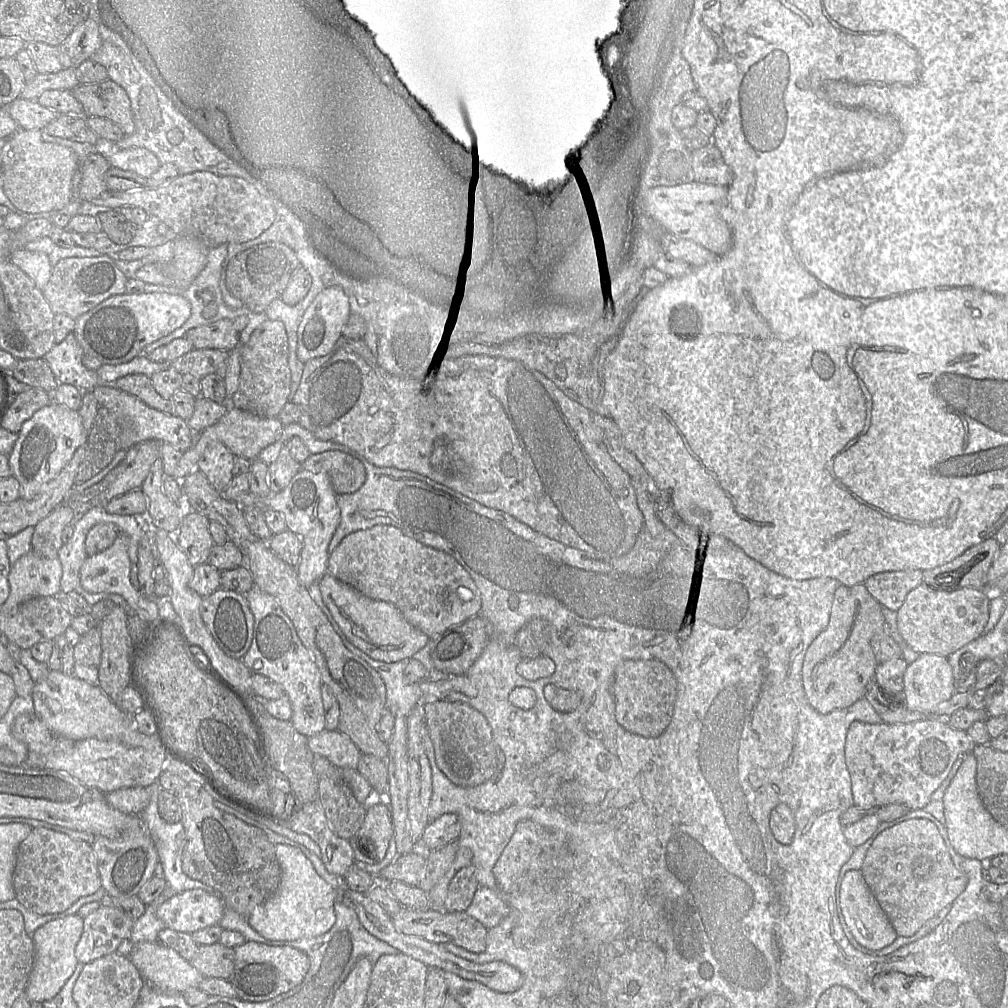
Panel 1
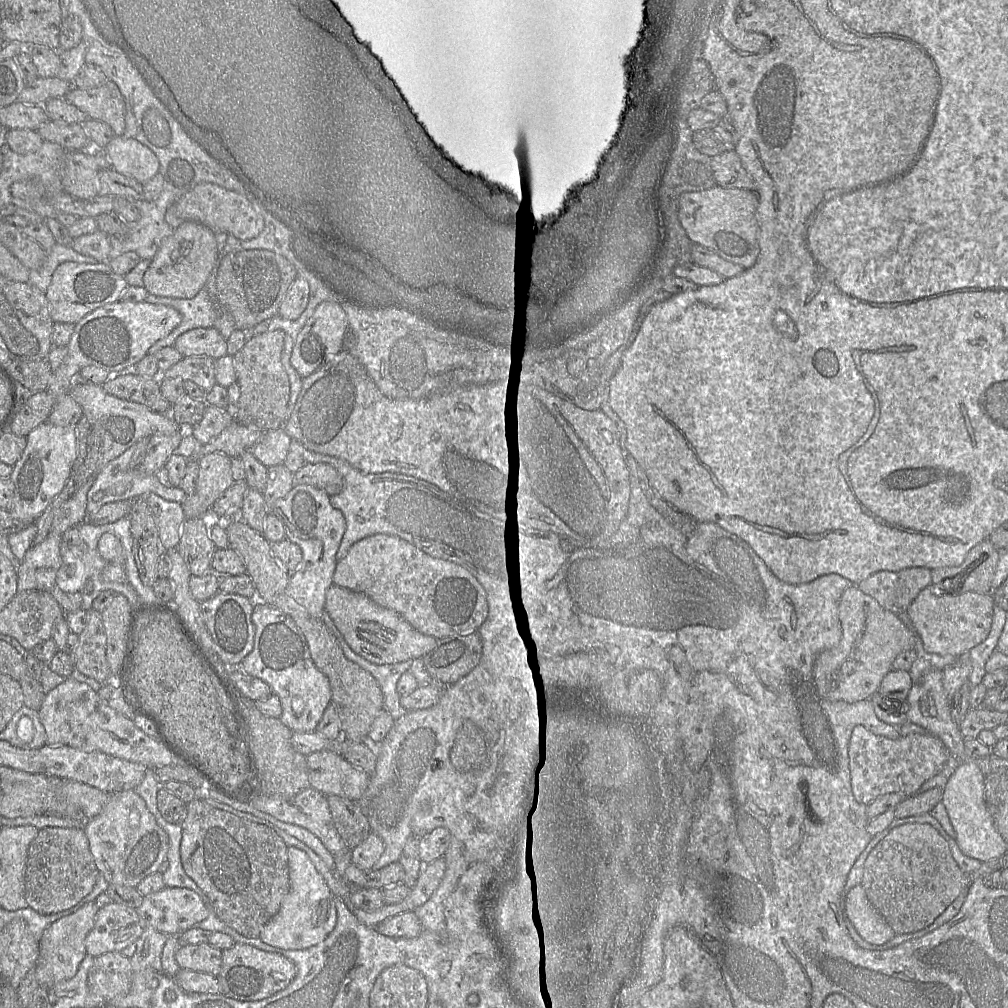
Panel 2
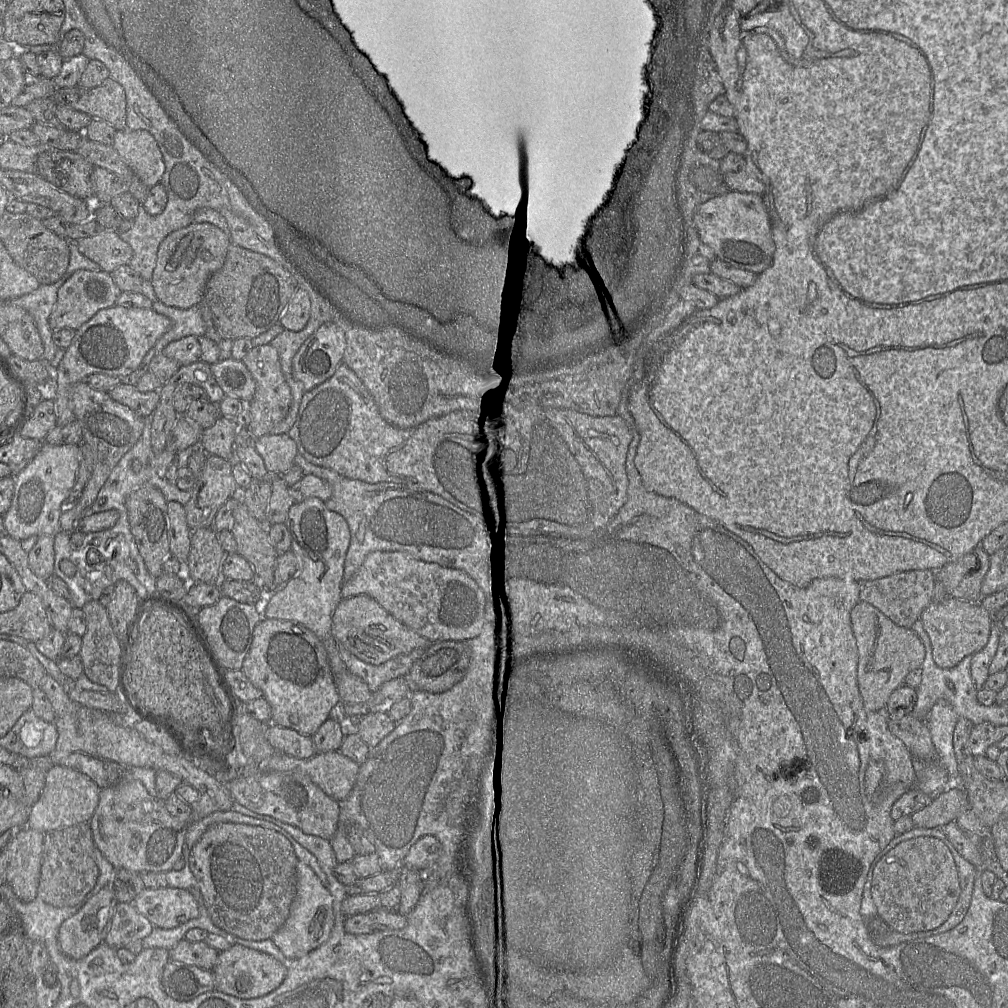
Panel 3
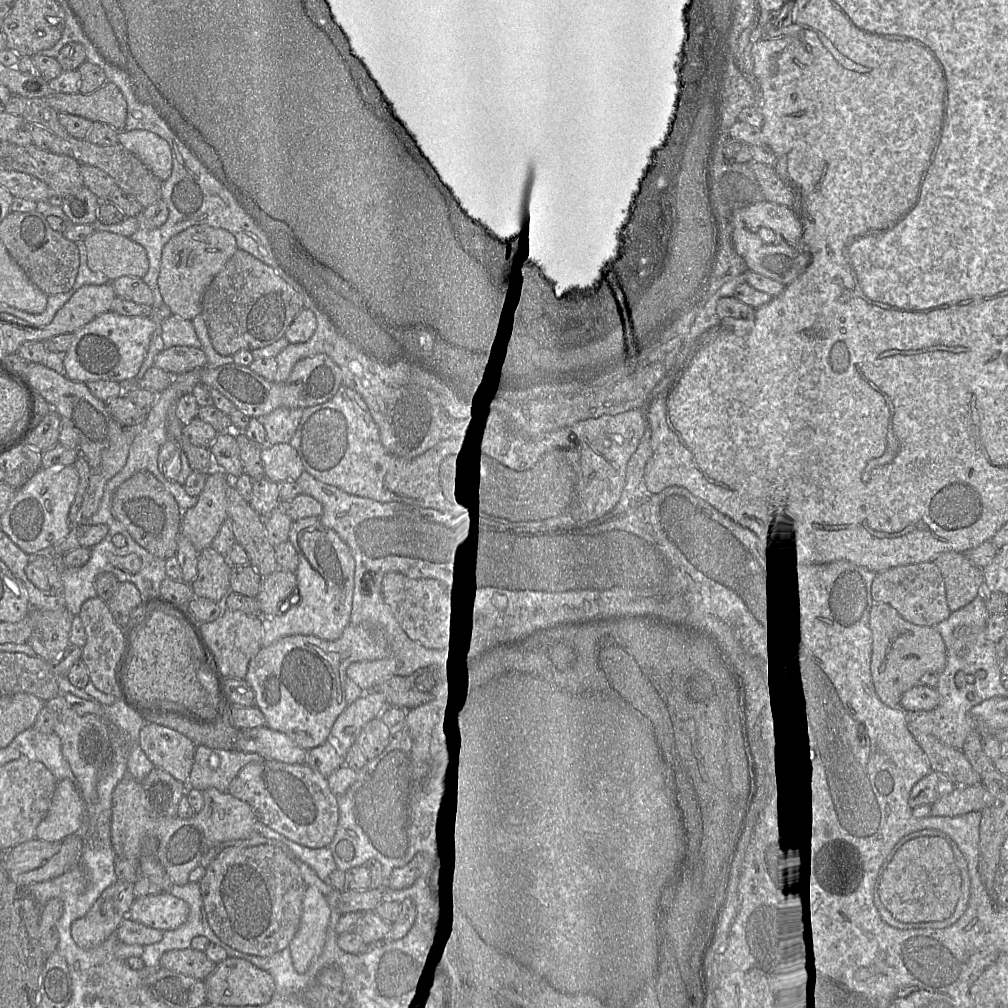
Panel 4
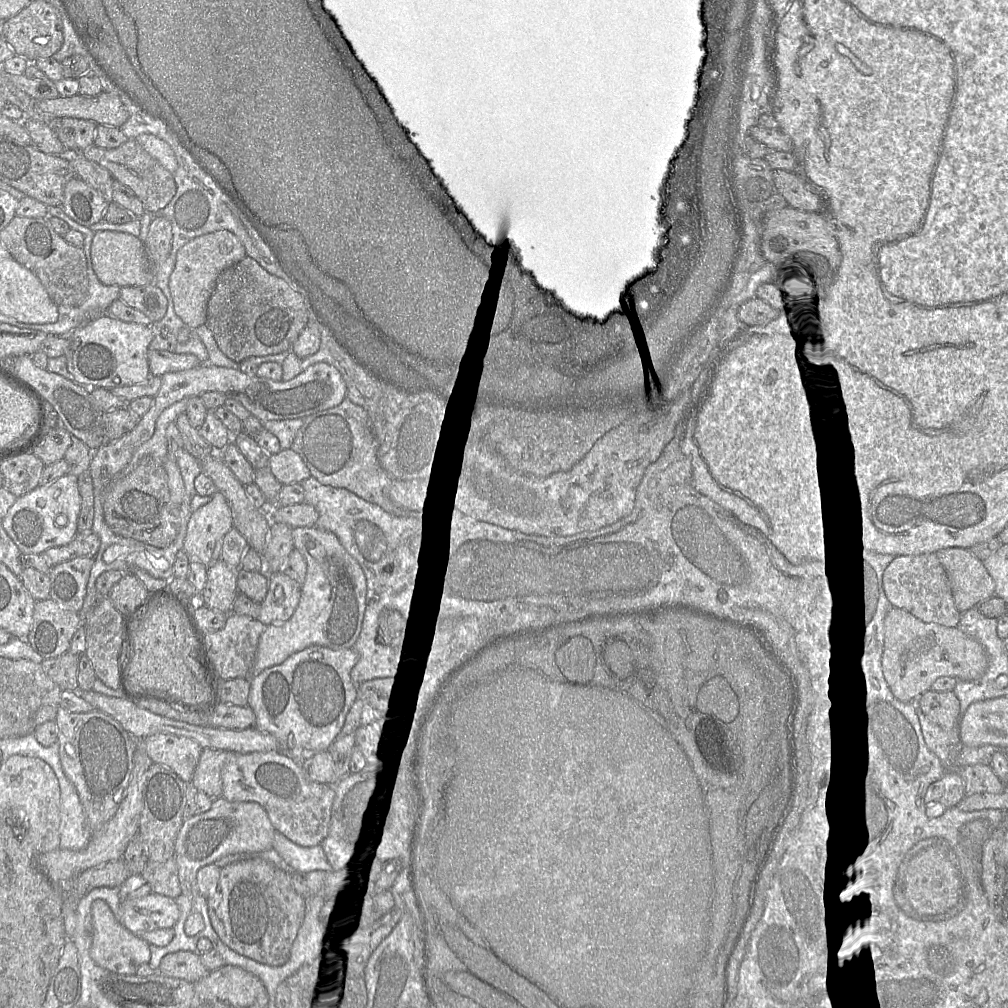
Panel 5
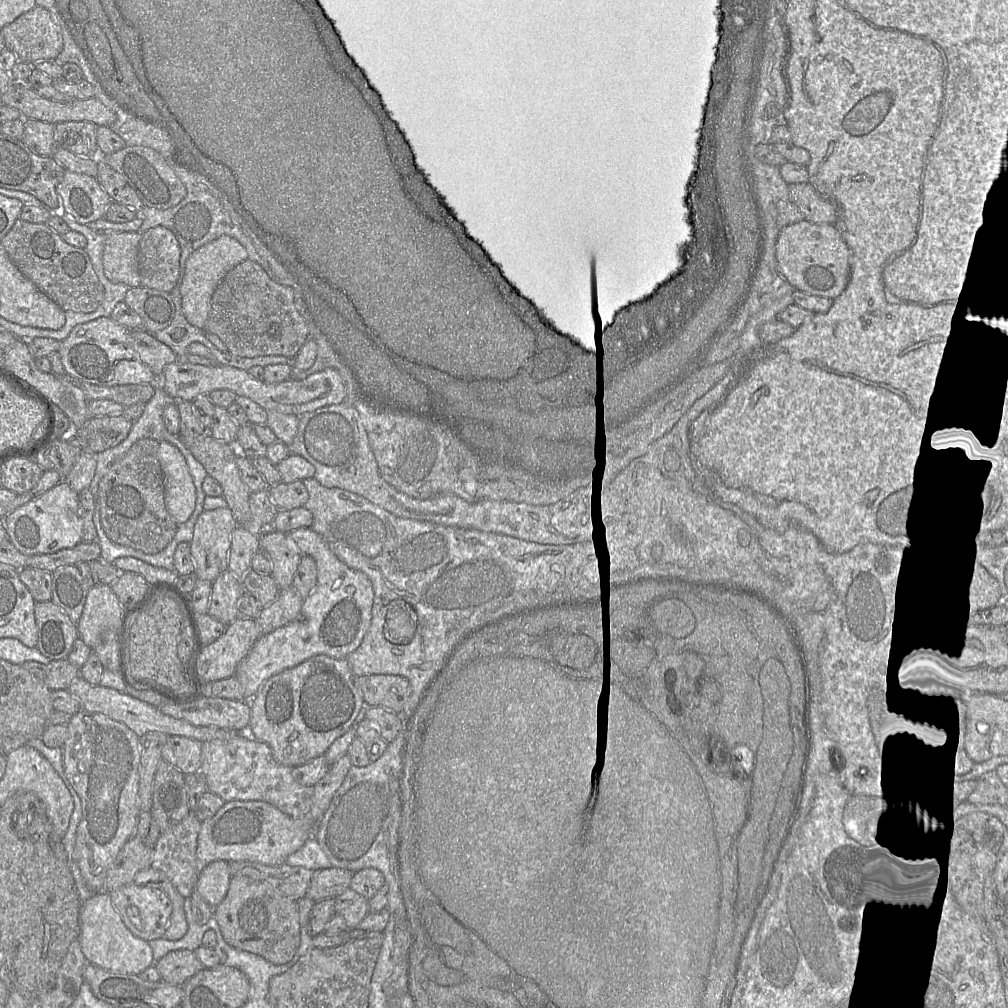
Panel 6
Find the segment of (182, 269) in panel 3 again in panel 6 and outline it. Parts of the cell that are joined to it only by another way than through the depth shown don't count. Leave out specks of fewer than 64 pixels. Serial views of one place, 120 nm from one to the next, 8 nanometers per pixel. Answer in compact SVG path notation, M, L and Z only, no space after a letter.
M223 235L194 250L186 261L179 290L182 310L187 321L204 329L211 308L212 295L223 277L236 265L248 259L245 248L235 238Z

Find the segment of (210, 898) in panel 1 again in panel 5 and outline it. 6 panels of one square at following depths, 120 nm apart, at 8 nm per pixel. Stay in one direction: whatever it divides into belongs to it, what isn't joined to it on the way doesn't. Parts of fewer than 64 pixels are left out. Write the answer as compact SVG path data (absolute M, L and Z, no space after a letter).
M155 892L121 901L118 909L119 922L137 936L157 929L172 928L179 915L175 899Z

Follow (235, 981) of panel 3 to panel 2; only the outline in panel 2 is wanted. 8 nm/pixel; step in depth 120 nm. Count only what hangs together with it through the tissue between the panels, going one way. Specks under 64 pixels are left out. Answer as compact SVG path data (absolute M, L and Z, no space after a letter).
M235 943L223 950L218 980L221 994L238 1001L259 1001L286 988L296 975L295 964L284 955L260 950L254 946Z

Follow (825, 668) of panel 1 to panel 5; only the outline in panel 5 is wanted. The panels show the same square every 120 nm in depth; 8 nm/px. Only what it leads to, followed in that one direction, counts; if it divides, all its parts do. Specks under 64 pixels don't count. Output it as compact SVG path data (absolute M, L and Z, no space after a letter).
M892 608L885 618L884 676L893 695L901 702L916 703L924 692L931 689L936 679L950 676L957 680L980 679L988 666L983 646L957 627L925 623L905 610Z

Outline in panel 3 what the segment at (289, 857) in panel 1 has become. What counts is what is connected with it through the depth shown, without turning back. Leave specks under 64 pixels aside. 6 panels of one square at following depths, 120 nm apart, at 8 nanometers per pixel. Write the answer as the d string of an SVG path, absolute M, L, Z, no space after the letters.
M298 861L296 868L296 894L291 903L287 920L274 933L271 940L290 959L299 959L323 944L334 925L333 898L328 888L305 863Z

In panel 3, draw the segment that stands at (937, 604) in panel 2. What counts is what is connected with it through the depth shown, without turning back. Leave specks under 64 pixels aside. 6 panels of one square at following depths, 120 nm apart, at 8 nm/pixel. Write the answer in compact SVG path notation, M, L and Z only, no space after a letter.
M950 596L931 602L920 620L929 636L933 659L941 668L954 667L967 655L980 651L989 640L992 626L992 618L981 600L961 600Z

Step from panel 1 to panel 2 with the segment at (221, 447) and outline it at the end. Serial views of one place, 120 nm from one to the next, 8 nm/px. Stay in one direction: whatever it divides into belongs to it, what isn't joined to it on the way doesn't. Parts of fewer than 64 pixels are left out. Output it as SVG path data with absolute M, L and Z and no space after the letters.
M212 452L197 460L199 474L194 494L186 495L182 508L187 518L210 515L217 499L234 483L231 475L231 458L224 453Z

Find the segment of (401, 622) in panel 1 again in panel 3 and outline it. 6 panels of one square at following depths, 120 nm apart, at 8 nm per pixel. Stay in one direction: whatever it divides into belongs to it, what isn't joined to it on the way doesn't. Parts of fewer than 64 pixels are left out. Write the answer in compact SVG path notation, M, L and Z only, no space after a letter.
M367 595L342 598L332 615L331 637L359 660L381 665L418 648L427 648L430 641L418 635L383 609Z

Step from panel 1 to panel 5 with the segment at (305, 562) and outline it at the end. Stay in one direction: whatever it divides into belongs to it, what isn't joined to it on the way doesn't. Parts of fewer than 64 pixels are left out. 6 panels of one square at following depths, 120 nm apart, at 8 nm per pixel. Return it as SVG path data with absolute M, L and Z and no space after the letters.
M317 526L292 528L292 538L294 547L304 556L307 563L300 600L289 620L283 624L271 624L265 627L258 641L251 676L283 663L290 655L309 646L324 646L333 650L352 648L362 628L366 610L367 583L358 562L346 551L335 534Z

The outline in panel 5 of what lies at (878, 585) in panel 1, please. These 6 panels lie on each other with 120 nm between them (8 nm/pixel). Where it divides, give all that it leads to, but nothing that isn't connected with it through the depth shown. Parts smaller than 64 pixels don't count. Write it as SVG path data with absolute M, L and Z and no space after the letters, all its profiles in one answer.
M935 553L895 557L884 574L884 593L894 608L902 609L925 623L957 627L961 613L953 598L949 577Z

